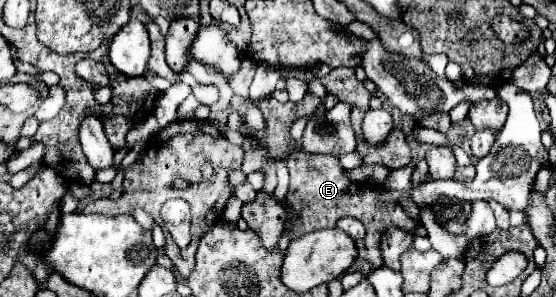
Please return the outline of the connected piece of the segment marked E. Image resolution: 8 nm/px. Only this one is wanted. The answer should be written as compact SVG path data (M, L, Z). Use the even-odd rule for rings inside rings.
M303 150L294 151L289 155L286 166L290 175L289 189L290 196L294 198L294 194L302 194L304 196L304 220L300 220L300 209L298 217L292 223L286 224L288 234L292 239L303 236L314 230L323 228L333 228L336 226L336 220L342 216L352 216L364 222L366 226L366 236L364 240L356 242L360 256L356 264L362 264L368 270L354 270L360 274L370 274L372 270L382 266L382 252L380 252L380 238L384 234L384 230L388 226L398 226L402 230L412 230L414 226L418 226L418 222L414 222L402 206L376 206L376 190L370 188L368 184L356 182L352 180L346 170L342 168L342 164L338 162L336 156L322 156L322 154L312 154ZM298 164L298 168L296 168Z

